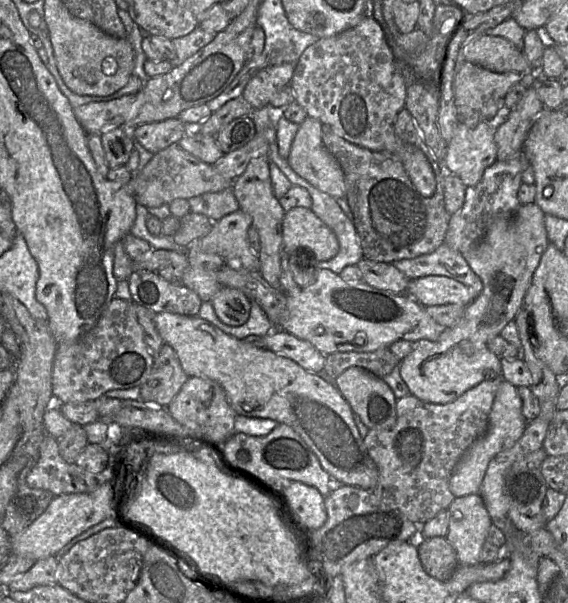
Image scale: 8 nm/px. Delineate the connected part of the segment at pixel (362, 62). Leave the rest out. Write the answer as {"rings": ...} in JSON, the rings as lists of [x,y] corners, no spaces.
{"rings":[[[373,16],[308,46],[295,65],[290,85],[307,116],[329,125],[351,143],[397,156],[416,190],[424,197],[433,196],[437,181],[427,156],[395,134],[396,116],[405,106],[407,81],[394,64],[384,31]]]}

